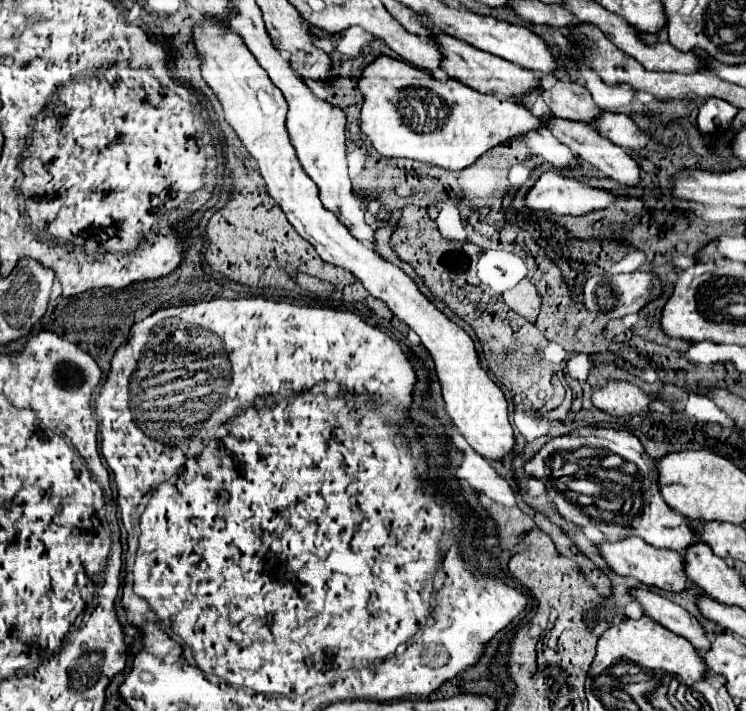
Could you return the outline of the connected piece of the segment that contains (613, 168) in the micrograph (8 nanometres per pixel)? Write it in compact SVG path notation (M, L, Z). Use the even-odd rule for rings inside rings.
M549 118L547 122L547 128L553 132L553 136L567 144L573 152L577 152L585 162L589 162L593 168L597 168L603 176L607 178L613 178L617 180L621 186L627 186L627 188L633 188L633 186L639 186L641 184L641 170L639 170L639 164L627 156L627 150L625 148L619 148L615 146L611 140L603 138L593 126L589 124L583 124L583 122L571 122L571 120L559 120L559 118Z

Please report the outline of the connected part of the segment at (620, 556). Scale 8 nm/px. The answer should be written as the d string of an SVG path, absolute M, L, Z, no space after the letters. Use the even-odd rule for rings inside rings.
M625 538L619 542L603 542L601 546L601 556L607 560L607 564L613 568L615 574L621 576L631 576L637 578L643 584L653 584L655 588L667 588L671 592L683 592L689 586L689 578L685 574L685 562L683 554L667 548L655 548L641 538Z

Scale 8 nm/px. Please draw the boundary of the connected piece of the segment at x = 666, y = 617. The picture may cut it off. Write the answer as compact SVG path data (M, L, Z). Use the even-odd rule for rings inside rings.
M633 590L631 594L637 598L639 604L643 604L649 618L657 620L661 626L675 632L677 636L687 638L697 650L709 650L711 640L707 638L707 632L685 608L651 590Z

